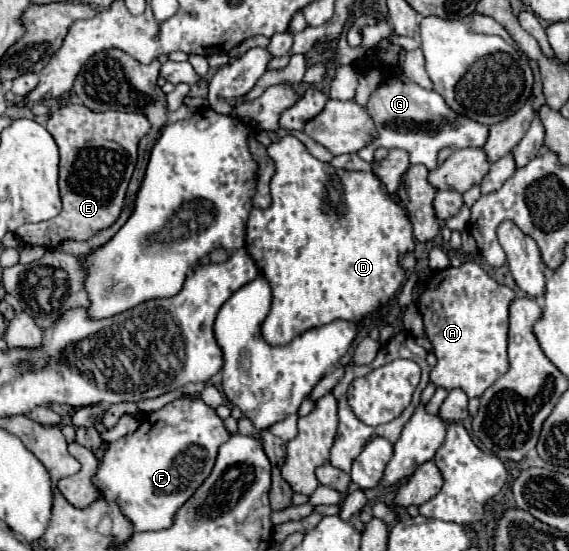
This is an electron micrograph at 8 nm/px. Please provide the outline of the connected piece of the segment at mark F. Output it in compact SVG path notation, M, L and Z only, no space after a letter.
M201 398L169 402L161 410L145 414L135 434L107 444L93 482L105 500L119 504L137 532L169 528L175 512L211 474L217 450L229 436L223 420Z

